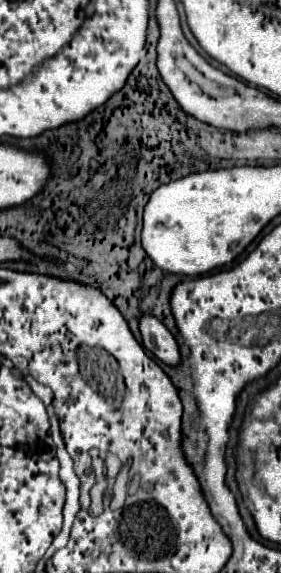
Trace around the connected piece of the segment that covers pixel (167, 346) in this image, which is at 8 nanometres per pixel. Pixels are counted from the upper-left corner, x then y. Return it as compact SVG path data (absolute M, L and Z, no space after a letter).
M144 315L140 321L140 333L142 333L144 347L154 357L158 357L162 363L172 367L180 365L180 351L178 351L176 339L156 317Z

